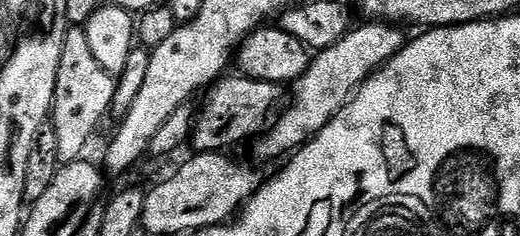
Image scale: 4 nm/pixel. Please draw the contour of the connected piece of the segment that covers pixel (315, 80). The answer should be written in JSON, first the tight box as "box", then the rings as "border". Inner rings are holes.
{"box":[256,19,406,160],"border":[[[373,19],[365,24],[369,25],[358,24],[350,29],[348,35],[335,43],[335,47],[320,50],[310,60],[309,70],[298,81],[292,82],[293,102],[284,106],[272,128],[256,142],[257,153],[263,160],[284,158],[323,131],[323,127],[327,127],[327,123],[339,115],[342,107],[353,100],[357,88],[405,46],[406,34],[401,34],[396,24],[381,19]]]}

